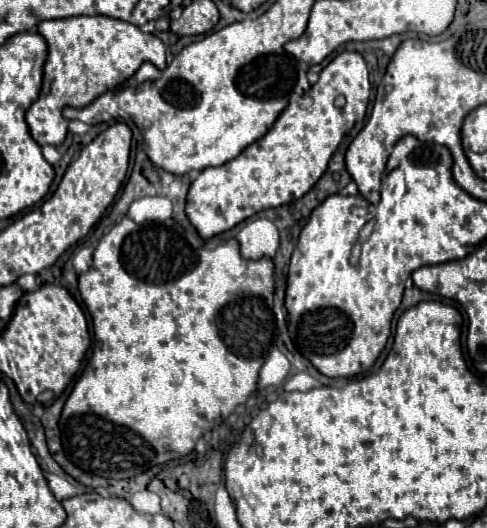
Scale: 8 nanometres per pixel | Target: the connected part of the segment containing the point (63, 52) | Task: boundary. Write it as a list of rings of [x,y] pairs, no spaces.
[[[71,16],[61,20],[43,20],[39,34],[47,40],[49,52],[39,98],[27,110],[29,132],[39,146],[59,146],[67,136],[67,124],[61,114],[65,106],[85,108],[97,96],[129,80],[143,62],[165,68],[165,46],[153,34],[143,34],[137,26],[109,16]]]

